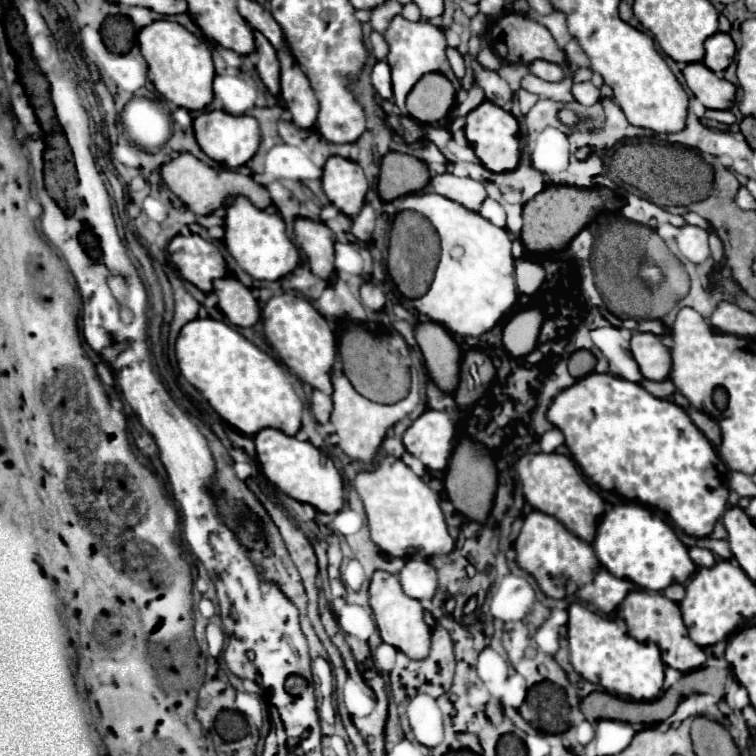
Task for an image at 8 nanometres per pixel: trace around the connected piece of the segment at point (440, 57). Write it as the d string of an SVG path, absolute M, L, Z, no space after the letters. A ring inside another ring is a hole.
M394 16L390 20L390 26L382 32L384 40L390 46L388 52L388 64L392 68L392 88L394 88L394 104L400 108L402 114L408 114L406 110L406 96L410 94L410 90L414 88L414 84L426 74L426 72L440 72L440 74L448 74L450 66L446 60L446 38L444 32L434 26L428 20L418 20L418 22L410 22L402 16Z

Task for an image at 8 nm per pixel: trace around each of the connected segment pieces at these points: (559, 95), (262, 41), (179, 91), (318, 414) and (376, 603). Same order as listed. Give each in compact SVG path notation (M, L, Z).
M564 62L562 64L562 70L564 70L564 80L560 82L546 82L542 78L536 78L536 76L526 76L520 86L526 88L528 92L534 92L538 96L544 96L544 98L550 98L550 100L556 100L556 102L574 102L574 94L572 94L572 84L574 84L574 72L576 72L576 64L572 62Z
M254 32L256 38L256 52L260 56L256 70L262 78L262 82L266 84L266 88L278 96L280 94L280 60L276 50L272 48L272 44L268 44L268 38L262 32Z
M156 20L140 30L138 46L148 62L148 78L168 102L186 110L204 110L212 102L214 64L206 42L198 40L178 22Z
M314 390L310 410L312 410L314 418L316 418L320 424L326 424L326 422L330 420L330 414L332 414L332 398L326 396L326 394L320 392L320 390Z
M374 572L370 582L370 606L378 624L378 632L386 644L392 644L412 660L422 660L430 652L430 628L424 622L424 608L418 600L404 596L394 574Z

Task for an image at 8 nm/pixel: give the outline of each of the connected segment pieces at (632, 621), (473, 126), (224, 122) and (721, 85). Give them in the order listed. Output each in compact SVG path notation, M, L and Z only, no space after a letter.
M634 590L634 592L630 592L624 598L624 602L620 606L620 612L622 612L624 622L628 624L628 632L636 640L658 644L658 648L662 652L662 662L666 666L682 670L682 672L690 672L690 670L700 668L706 662L704 650L688 638L688 630L686 630L686 626L682 622L678 604L674 604L666 596L662 596L662 594L650 594L646 590Z
M484 100L478 108L474 108L466 116L466 126L464 126L466 138L470 146L474 148L476 156L480 158L482 166L486 166L492 172L510 172L518 166L520 162L520 128L516 118L502 110L500 106Z
M210 110L210 112L202 112L196 120L194 120L194 134L196 134L196 142L200 144L200 148L216 162L224 164L226 168L238 168L242 164L246 164L258 150L260 146L260 128L258 128L258 120L252 116L232 116L228 112L222 110Z
M692 62L684 70L686 86L692 90L692 94L706 106L714 110L726 110L734 104L736 88L724 80L718 78L710 68L706 68L702 62Z

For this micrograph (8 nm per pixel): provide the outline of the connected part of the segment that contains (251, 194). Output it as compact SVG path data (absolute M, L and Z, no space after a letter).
M182 152L178 158L174 158L172 162L162 166L162 180L198 216L208 216L214 210L224 208L228 204L228 200L236 198L236 196L248 198L260 210L264 210L272 204L268 190L264 186L256 184L250 176L244 176L240 172L230 172L230 170L220 170L218 172L218 170L206 166L204 162L200 162L196 156L188 154L188 152Z

